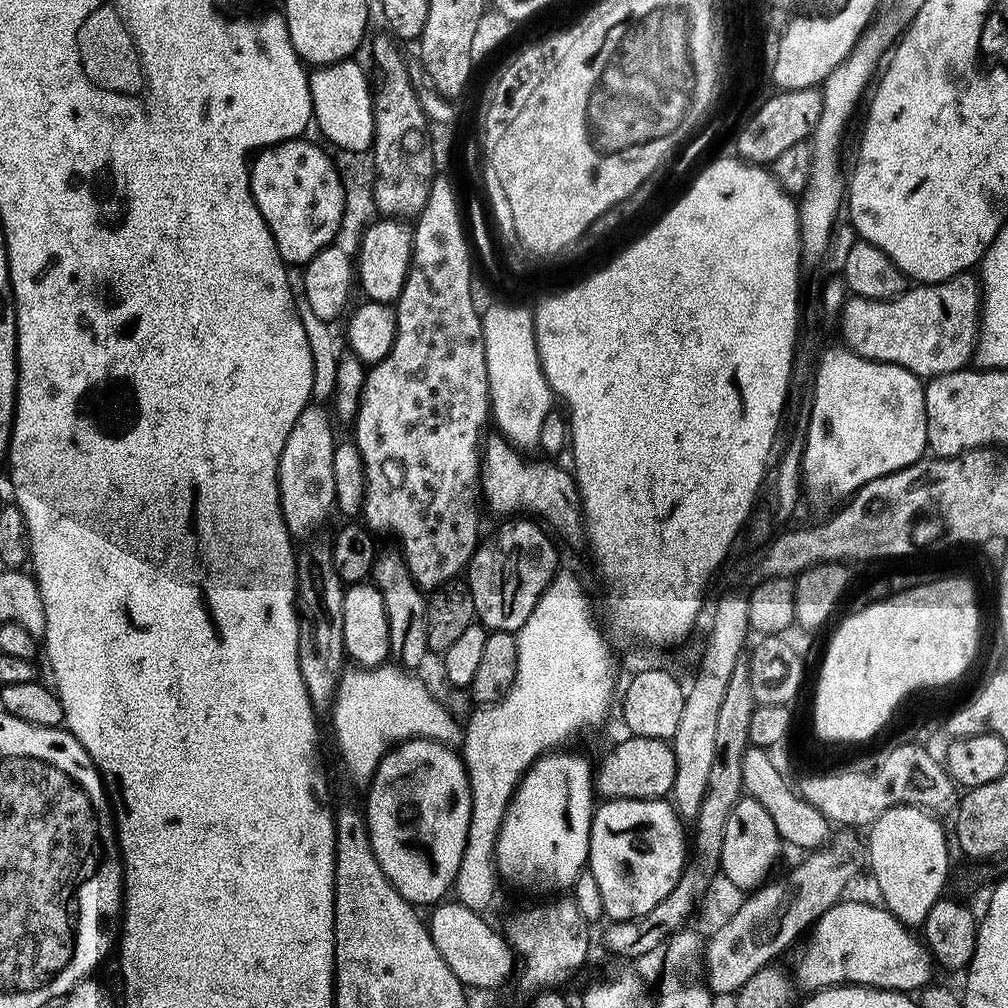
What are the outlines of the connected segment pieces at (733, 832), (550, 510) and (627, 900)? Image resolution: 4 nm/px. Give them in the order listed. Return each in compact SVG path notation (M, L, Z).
M741 798L732 808L725 822L722 838L720 872L743 890L760 888L768 879L768 871L776 864L780 856L782 841L770 814L751 798Z
M491 436L482 444L480 487L483 503L496 512L508 512L504 514L516 514L519 508L529 508L537 512L532 513L537 517L545 516L564 535L566 543L583 545L586 540L584 503L580 501L575 475L567 467L559 468L556 462L539 464L536 460L524 460L525 453L509 444L503 436Z
M667 799L655 800L604 800L593 811L590 826L590 846L587 867L598 882L602 893L602 906L609 921L636 920L644 917L672 890L685 870L684 828L675 816L673 805Z

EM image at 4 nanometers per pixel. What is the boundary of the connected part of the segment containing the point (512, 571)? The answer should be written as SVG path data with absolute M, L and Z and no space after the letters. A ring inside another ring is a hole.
M520 518L505 519L508 521L477 547L466 569L479 623L493 632L519 633L561 567L555 542L535 524L537 521L516 519Z

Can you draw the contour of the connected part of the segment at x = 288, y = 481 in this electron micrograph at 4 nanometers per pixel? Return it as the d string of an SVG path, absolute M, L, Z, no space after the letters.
M310 402L298 414L290 434L286 438L286 446L282 446L280 465L276 467L276 478L280 485L280 508L284 512L284 521L288 533L297 541L307 541L328 520L328 515L336 508L336 491L334 490L334 450L338 437L332 433L332 420L328 417L325 405L320 402Z

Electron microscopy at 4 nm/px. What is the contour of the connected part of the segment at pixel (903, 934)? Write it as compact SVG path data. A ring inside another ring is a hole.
M841 899L839 903L821 914L811 926L812 937L801 946L800 953L796 956L795 983L797 985L800 983L808 994L818 992L821 988L844 985L878 988L881 992L905 994L912 994L923 989L933 979L931 976L932 968L934 969L934 959L923 939L909 931L895 914L879 903L876 903L877 905L863 904L860 900L848 899Z

